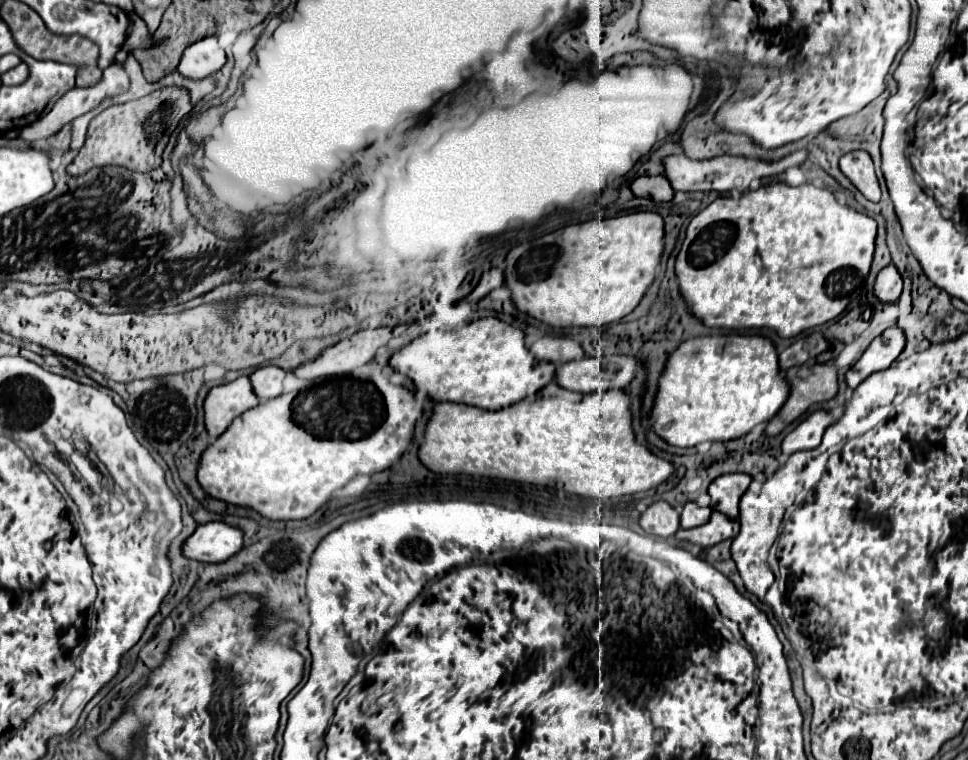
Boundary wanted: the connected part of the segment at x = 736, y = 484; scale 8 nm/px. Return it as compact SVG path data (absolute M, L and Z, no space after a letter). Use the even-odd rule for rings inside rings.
M731 472L715 478L709 486L711 510L719 510L735 520L739 516L741 496L747 492L749 484L751 484L751 476L743 472Z

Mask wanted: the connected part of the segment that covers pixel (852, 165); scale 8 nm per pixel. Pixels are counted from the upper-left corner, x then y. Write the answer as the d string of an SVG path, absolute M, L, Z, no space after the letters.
M861 150L847 152L845 156L841 156L839 166L841 166L843 174L865 194L867 200L879 202L881 188L879 188L873 160L867 152L861 152Z

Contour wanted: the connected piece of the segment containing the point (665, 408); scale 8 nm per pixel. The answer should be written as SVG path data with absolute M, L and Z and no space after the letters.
M699 336L685 340L667 360L659 380L659 394L653 408L653 430L673 446L697 446L699 442L735 440L745 436L757 424L769 422L789 396L789 384L779 368L779 356L773 342L765 336Z

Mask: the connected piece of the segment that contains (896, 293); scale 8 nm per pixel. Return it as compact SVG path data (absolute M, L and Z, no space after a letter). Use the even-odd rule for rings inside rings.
M893 264L885 266L875 280L875 296L881 302L895 302L901 296L901 288L903 288L903 280L897 268L893 268Z

